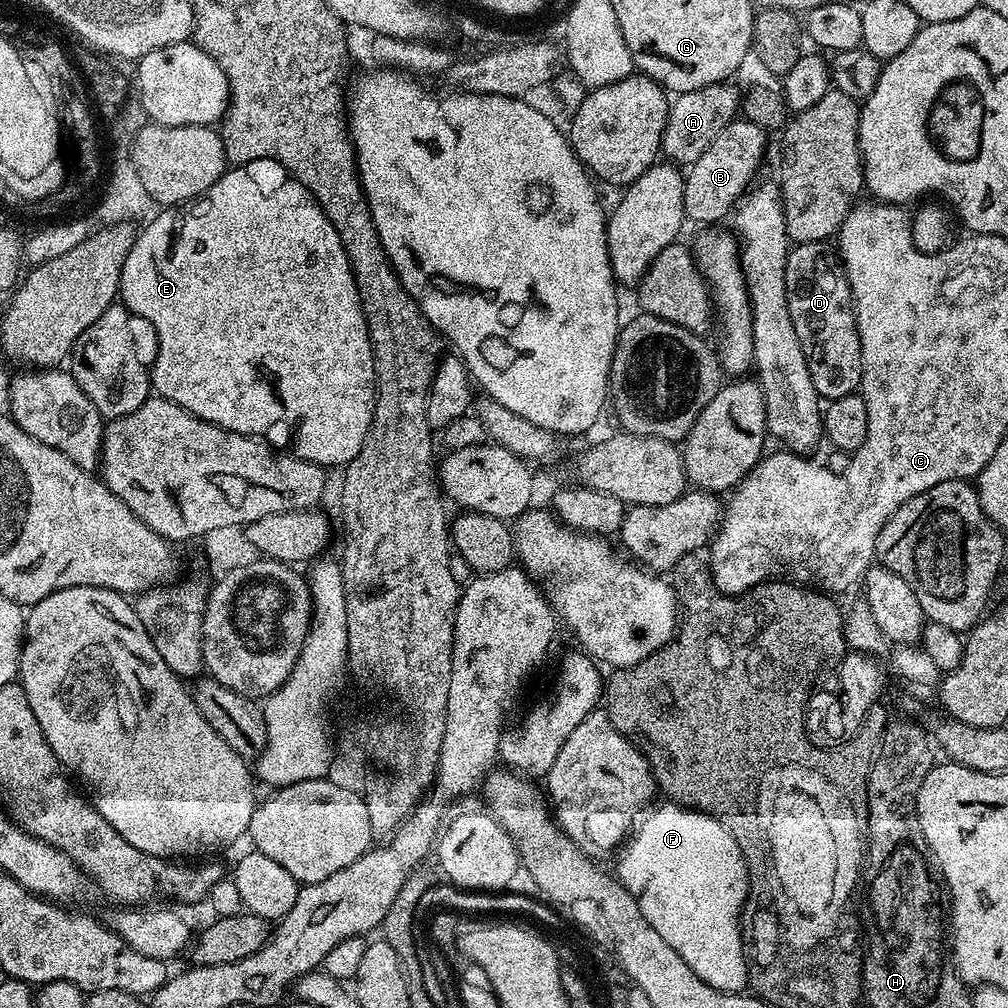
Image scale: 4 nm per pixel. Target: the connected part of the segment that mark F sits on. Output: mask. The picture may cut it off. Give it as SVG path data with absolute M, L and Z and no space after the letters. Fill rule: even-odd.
M664 802L661 808L655 808L641 824L639 821L630 839L619 849L620 861L614 867L614 875L630 890L646 922L666 938L670 947L678 950L682 962L686 962L702 982L723 992L738 992L744 983L744 968L737 952L736 916L741 912L738 905L748 889L749 879L744 855L724 825L704 820L704 816L689 815L676 802Z

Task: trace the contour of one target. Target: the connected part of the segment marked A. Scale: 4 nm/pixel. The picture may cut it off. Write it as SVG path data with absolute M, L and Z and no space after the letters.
M732 82L702 86L702 90L690 90L679 93L668 105L666 130L662 134L660 147L663 155L677 166L691 166L722 134L722 130L732 120L737 119L742 108L742 92L732 85Z

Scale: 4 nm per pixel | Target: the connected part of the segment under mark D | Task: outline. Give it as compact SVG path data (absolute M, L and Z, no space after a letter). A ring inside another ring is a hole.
M819 240L797 244L791 249L786 302L816 392L825 401L853 395L859 389L864 369L862 346L850 282L831 243Z

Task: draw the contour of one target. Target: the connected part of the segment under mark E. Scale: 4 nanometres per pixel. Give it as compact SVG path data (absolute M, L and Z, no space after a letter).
M258 158L254 162L229 167L210 190L188 200L185 204L173 204L157 211L152 220L139 229L130 254L126 254L126 266L122 266L119 299L133 317L145 320L156 335L156 361L151 361L152 392L164 400L193 412L199 420L205 420L237 432L243 436L263 437L263 432L281 424L292 431L290 451L306 462L319 464L325 470L347 466L362 450L362 442L370 430L370 422L376 405L376 371L374 354L368 333L368 323L362 314L358 286L346 250L338 238L338 230L326 218L322 206L276 160Z

